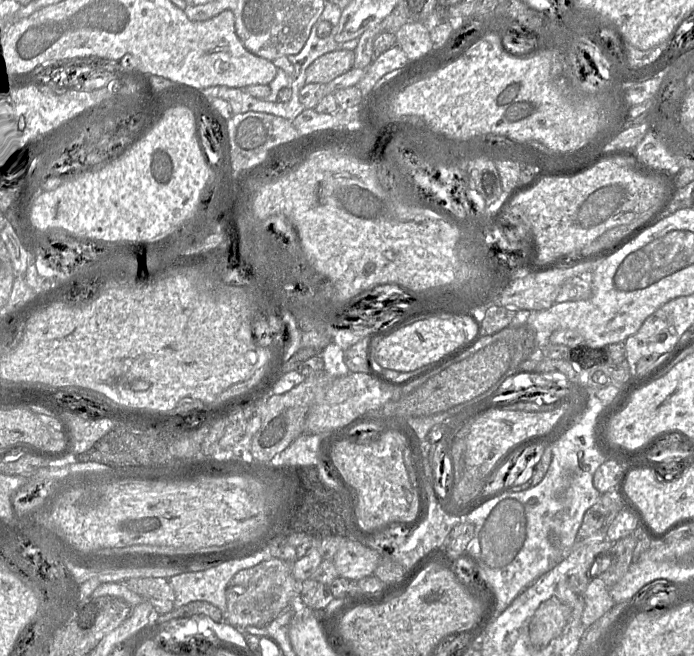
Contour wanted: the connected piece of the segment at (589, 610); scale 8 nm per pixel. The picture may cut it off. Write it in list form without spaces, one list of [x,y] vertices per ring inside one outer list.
[[[591,579],[584,593],[582,624],[588,628],[615,605],[609,587],[601,579]]]

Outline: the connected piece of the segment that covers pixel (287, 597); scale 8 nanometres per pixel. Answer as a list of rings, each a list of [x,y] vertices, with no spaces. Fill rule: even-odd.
[[[273,558],[237,572],[225,590],[227,623],[233,627],[263,627],[276,619],[300,593],[301,583],[292,576],[292,564]]]

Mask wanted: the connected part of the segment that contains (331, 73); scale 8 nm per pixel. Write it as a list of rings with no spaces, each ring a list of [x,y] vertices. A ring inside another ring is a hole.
[[[339,49],[314,60],[306,70],[306,84],[326,84],[353,67],[354,51]]]

